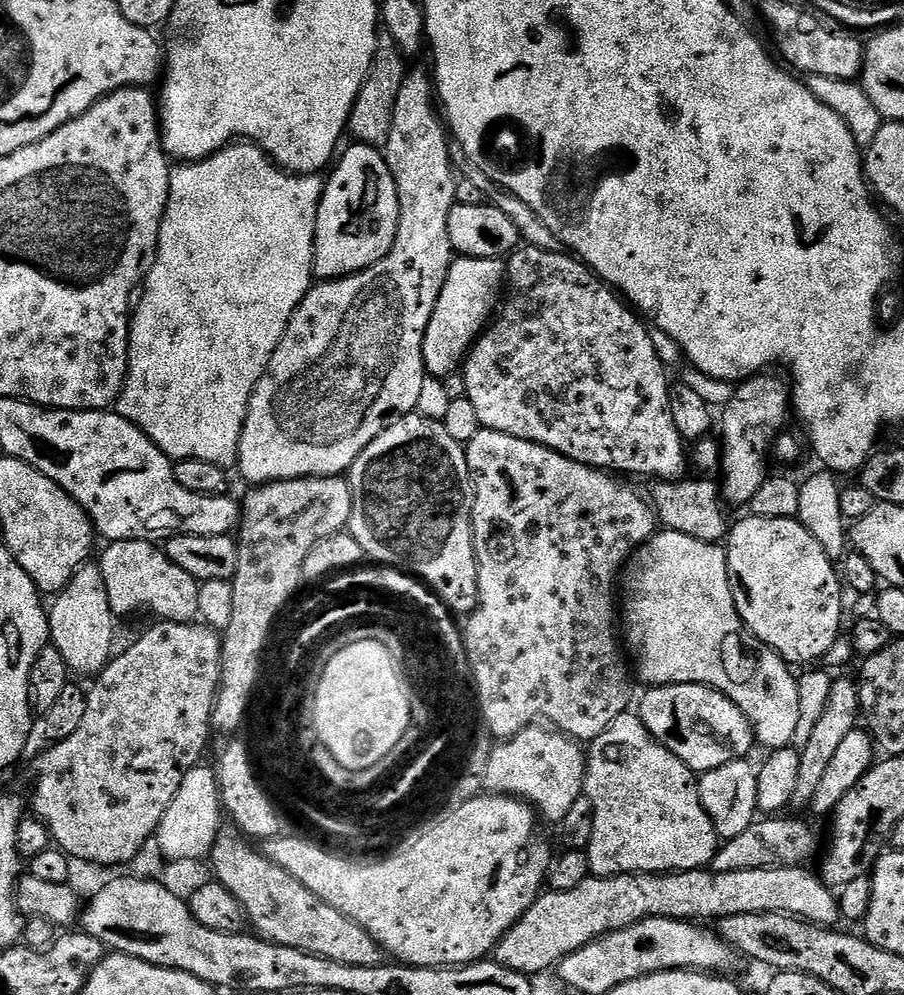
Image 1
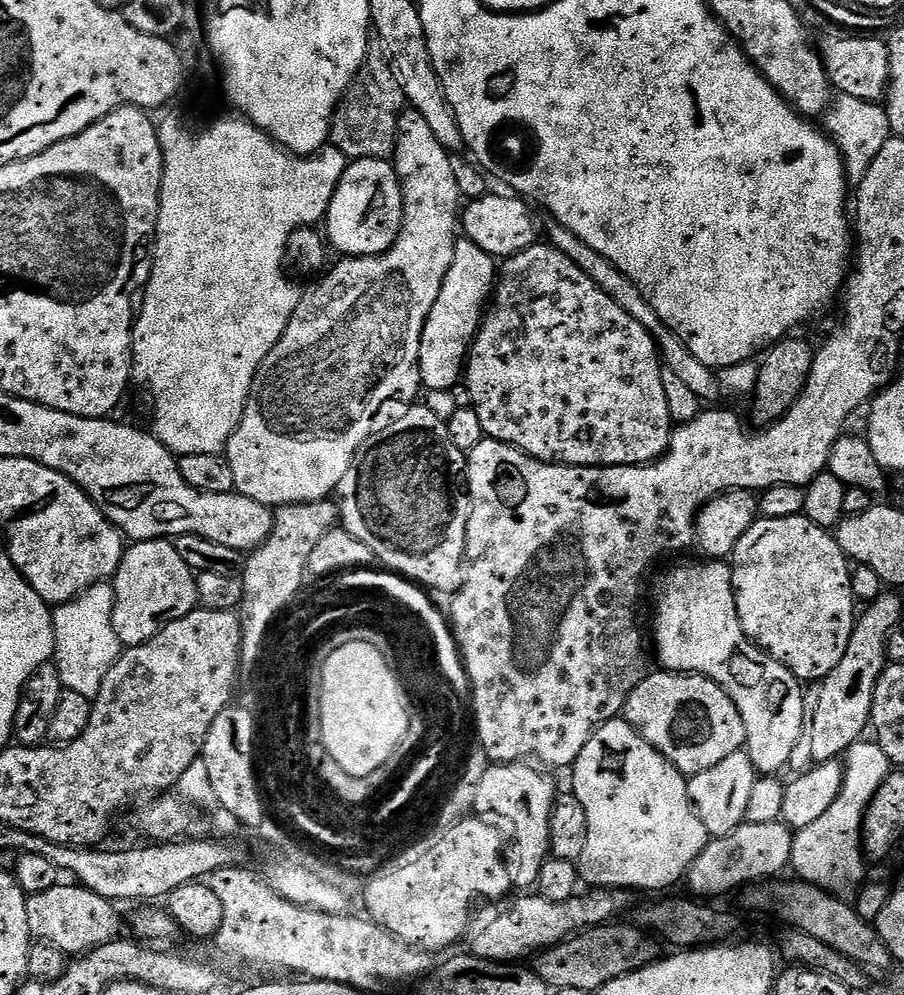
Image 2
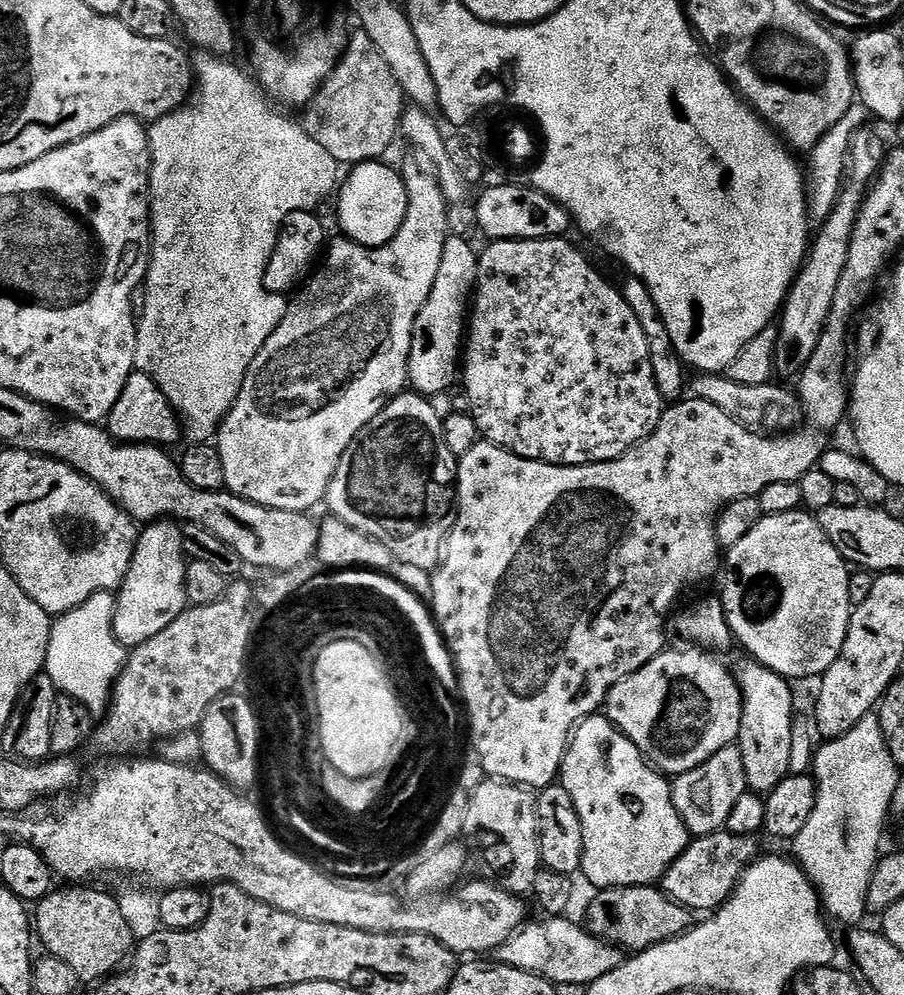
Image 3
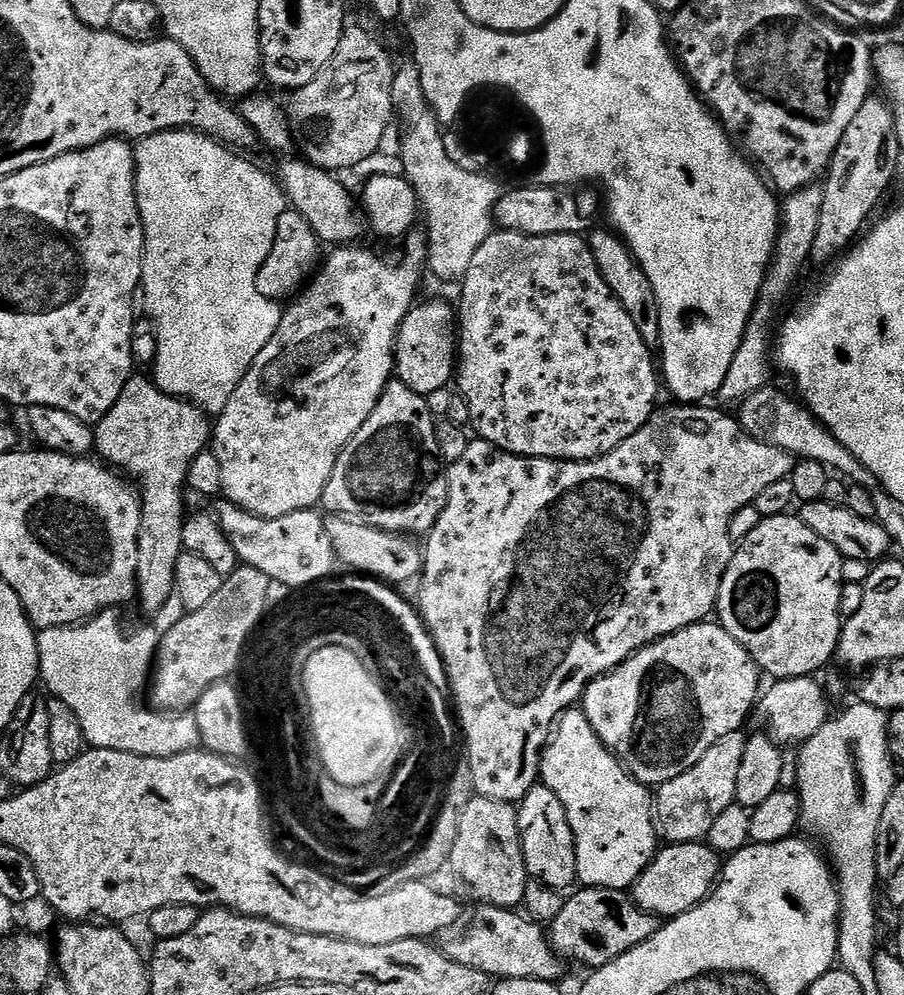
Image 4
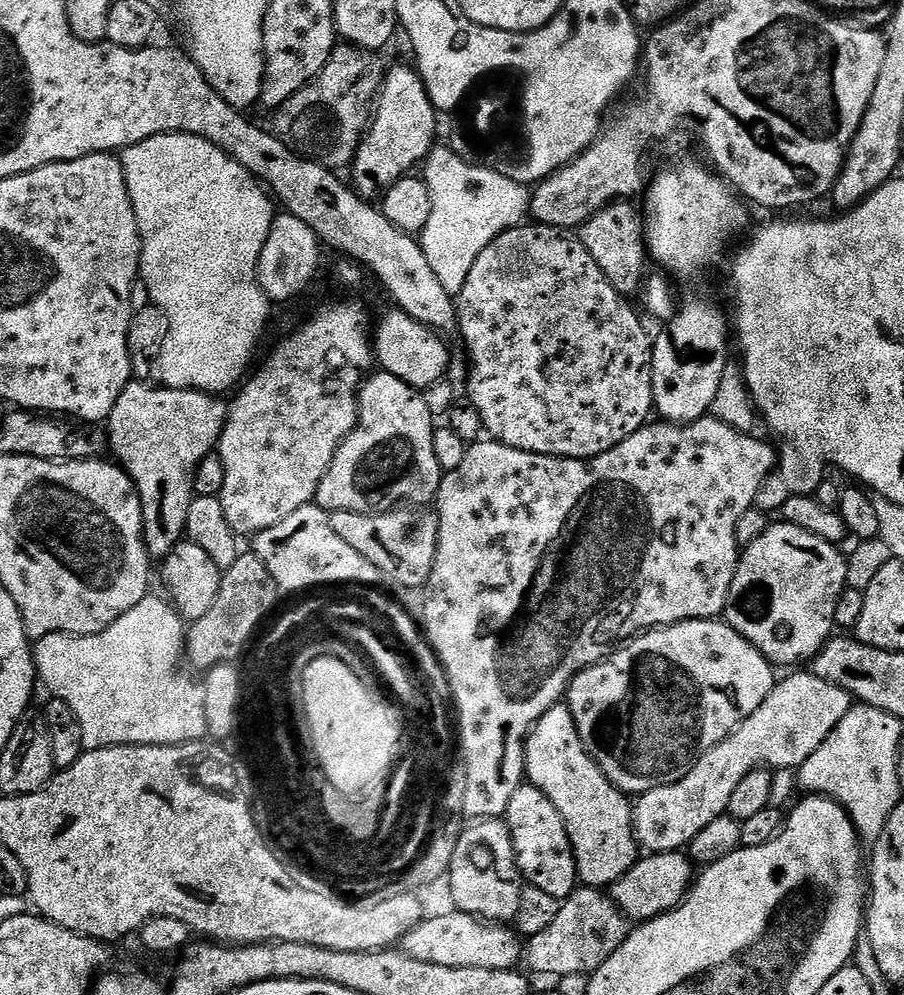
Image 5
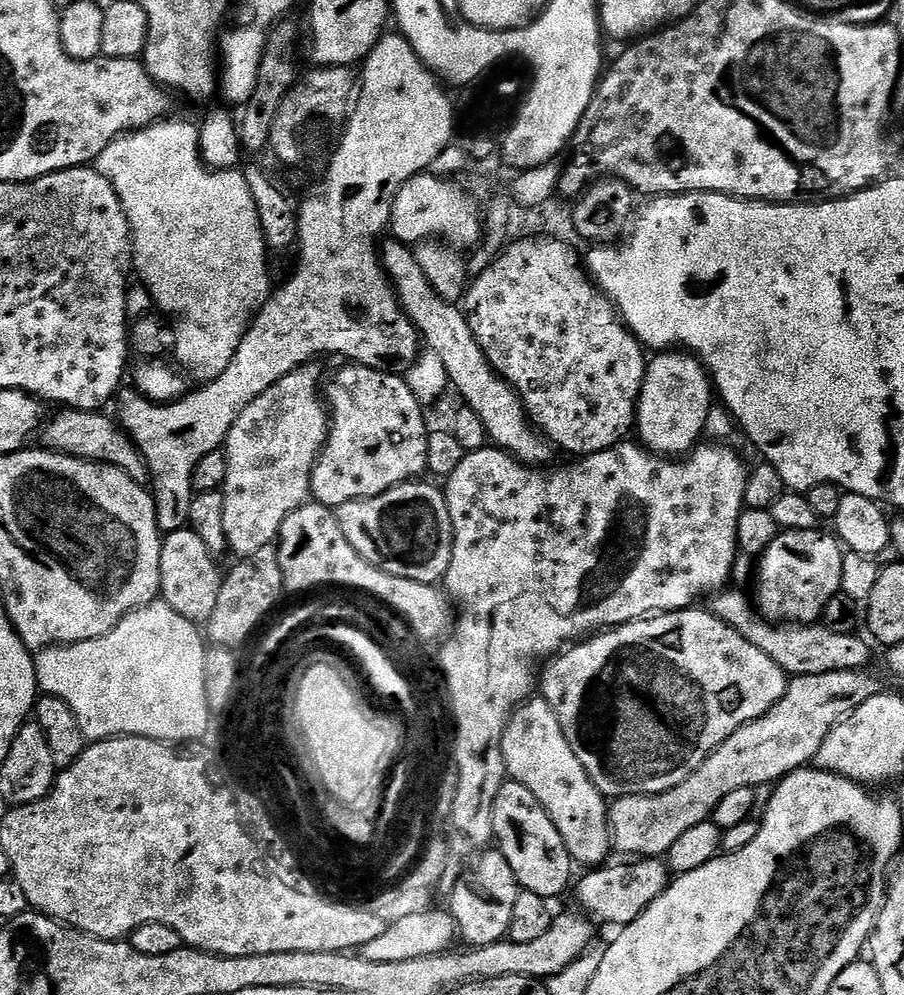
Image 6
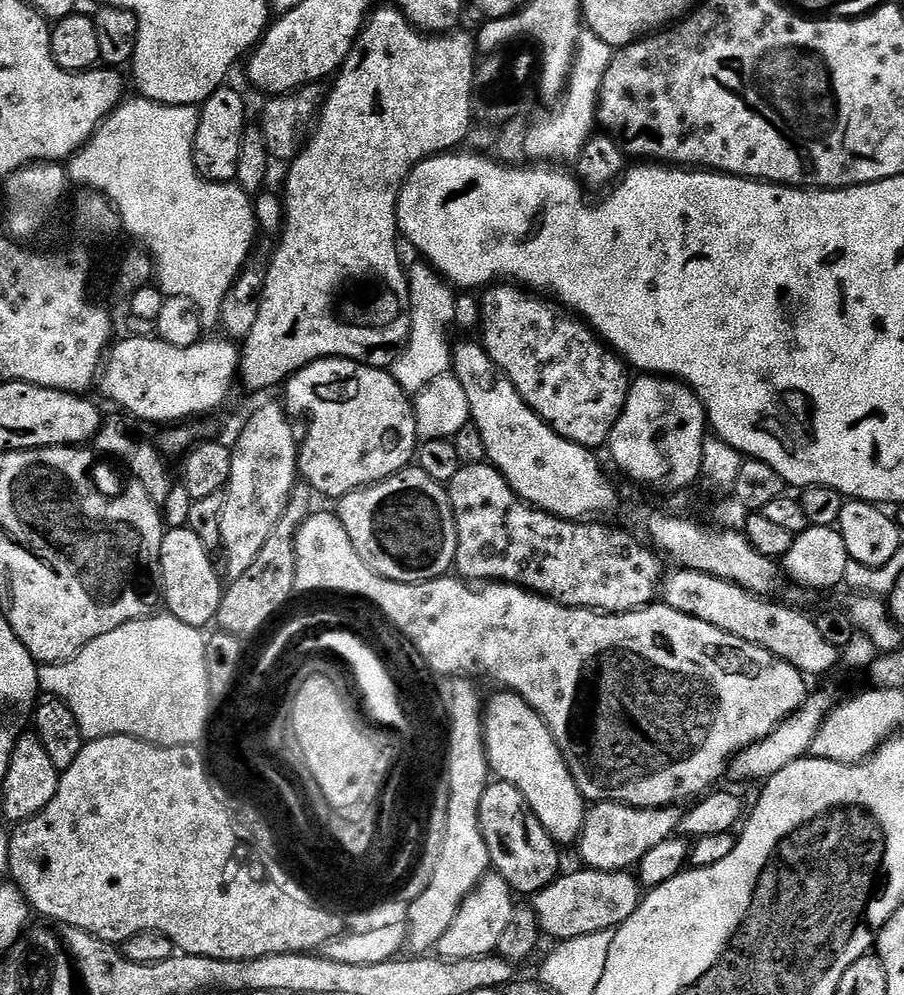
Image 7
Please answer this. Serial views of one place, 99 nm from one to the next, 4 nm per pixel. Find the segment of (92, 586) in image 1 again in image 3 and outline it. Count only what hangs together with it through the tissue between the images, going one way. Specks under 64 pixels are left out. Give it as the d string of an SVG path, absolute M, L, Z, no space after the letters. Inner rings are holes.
M99 592L94 598L86 598L82 606L70 610L66 614L55 617L50 630L50 642L46 650L44 672L54 682L57 693L74 698L92 712L93 717L103 717L112 699L112 687L124 668L126 649L118 642L112 629L114 614L116 613L116 596L110 592Z

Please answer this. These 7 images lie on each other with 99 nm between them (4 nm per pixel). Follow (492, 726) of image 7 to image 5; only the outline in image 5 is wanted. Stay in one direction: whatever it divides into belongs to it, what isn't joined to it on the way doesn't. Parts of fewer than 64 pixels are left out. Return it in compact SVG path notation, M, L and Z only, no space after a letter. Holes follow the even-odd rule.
M567 703L550 706L529 732L524 742L524 770L527 783L542 790L554 802L558 814L562 814L562 822L566 822L581 885L607 889L636 865L638 845L632 834L633 801L608 781L585 750Z

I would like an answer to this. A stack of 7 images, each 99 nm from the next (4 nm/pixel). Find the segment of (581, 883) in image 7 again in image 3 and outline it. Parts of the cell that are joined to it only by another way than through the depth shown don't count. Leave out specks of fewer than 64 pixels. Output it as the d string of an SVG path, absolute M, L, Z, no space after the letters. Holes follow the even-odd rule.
M721 830L709 836L697 836L666 870L662 891L674 902L690 909L693 914L712 914L725 904L744 877L744 869L757 859L756 836L734 836Z

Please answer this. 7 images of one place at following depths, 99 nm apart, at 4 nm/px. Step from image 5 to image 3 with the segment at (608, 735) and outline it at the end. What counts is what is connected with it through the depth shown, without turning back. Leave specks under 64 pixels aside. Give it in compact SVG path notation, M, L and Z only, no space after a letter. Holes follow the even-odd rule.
M680 646L684 648L676 648L659 652L657 656L646 666L642 666L642 670L638 670L634 674L630 674L626 678L622 678L622 682L618 682L618 686L614 686L610 690L607 700L604 702L603 711L606 713L609 722L622 734L626 734L626 738L630 738L630 742L634 744L644 755L644 759L652 765L653 768L659 770L663 775L669 778L675 778L686 774L690 770L694 770L698 766L702 766L702 762L706 762L714 754L718 754L718 750L722 750L726 746L736 744L740 739L740 723L742 722L742 710L744 709L744 699L740 697L740 688L736 684L736 677L733 669L728 668L720 660L715 660L711 651L705 650L699 646Z

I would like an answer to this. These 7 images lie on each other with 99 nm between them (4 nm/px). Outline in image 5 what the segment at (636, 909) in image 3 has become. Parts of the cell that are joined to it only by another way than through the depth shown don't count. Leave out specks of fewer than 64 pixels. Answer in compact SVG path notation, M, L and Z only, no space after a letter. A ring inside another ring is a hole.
M580 886L567 900L561 903L554 922L550 922L550 926L546 926L546 930L542 930L542 934L527 937L522 948L522 960L525 965L528 963L529 969L527 968L527 971L529 973L541 972L542 975L552 975L553 978L559 978L566 974L588 976L597 972L608 961L610 954L614 954L614 950L618 950L622 946L622 942L628 937L629 931L630 921L620 911L620 907L615 904L611 895L605 894L599 888Z

